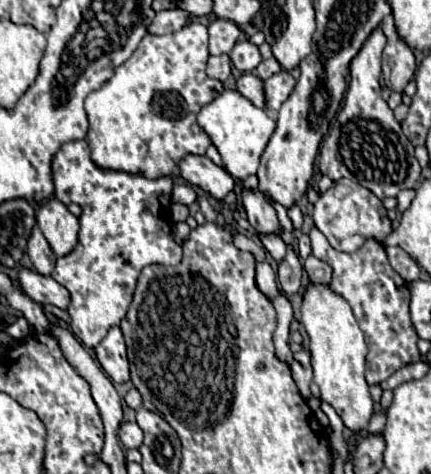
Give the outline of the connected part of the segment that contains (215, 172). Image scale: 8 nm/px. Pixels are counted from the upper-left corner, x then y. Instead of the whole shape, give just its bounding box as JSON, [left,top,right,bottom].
[180,155,234,201]

